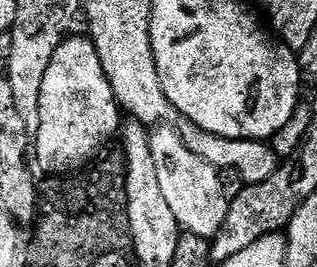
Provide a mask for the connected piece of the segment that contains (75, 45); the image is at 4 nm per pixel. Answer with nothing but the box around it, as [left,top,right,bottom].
[34,37,122,176]

